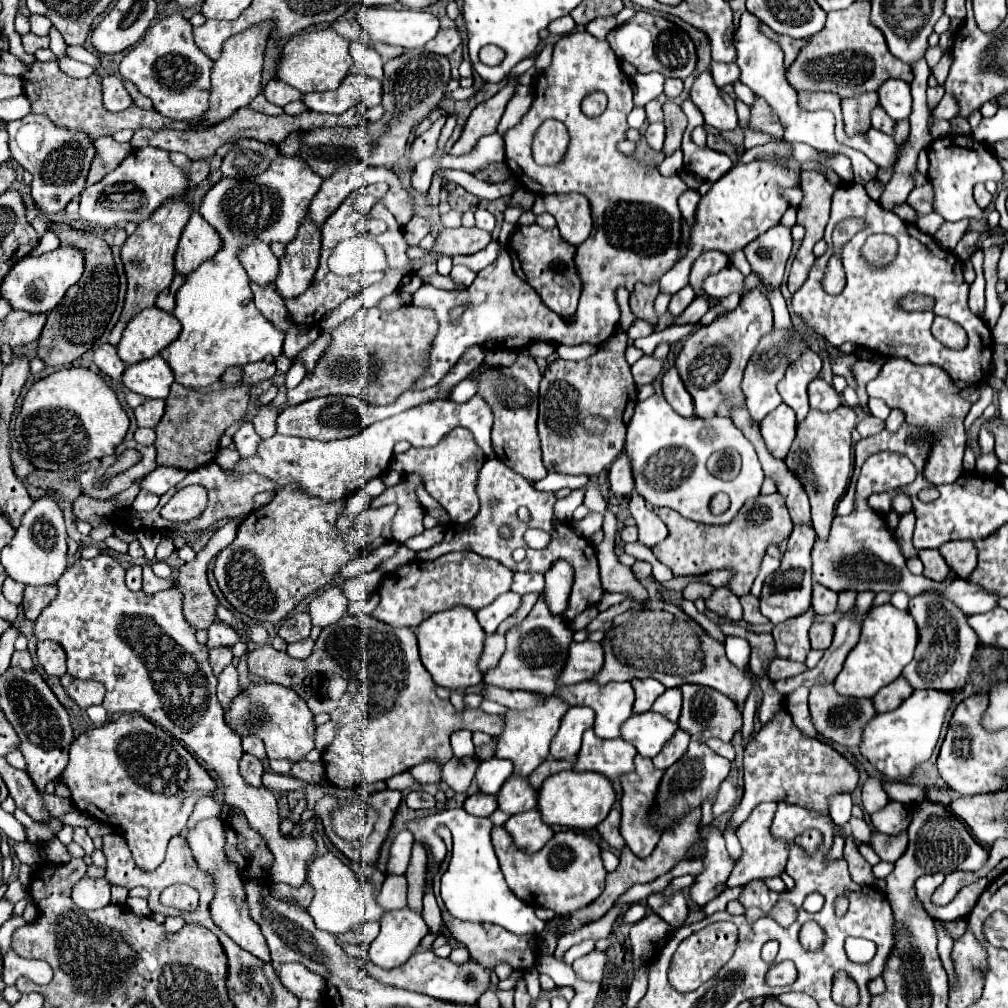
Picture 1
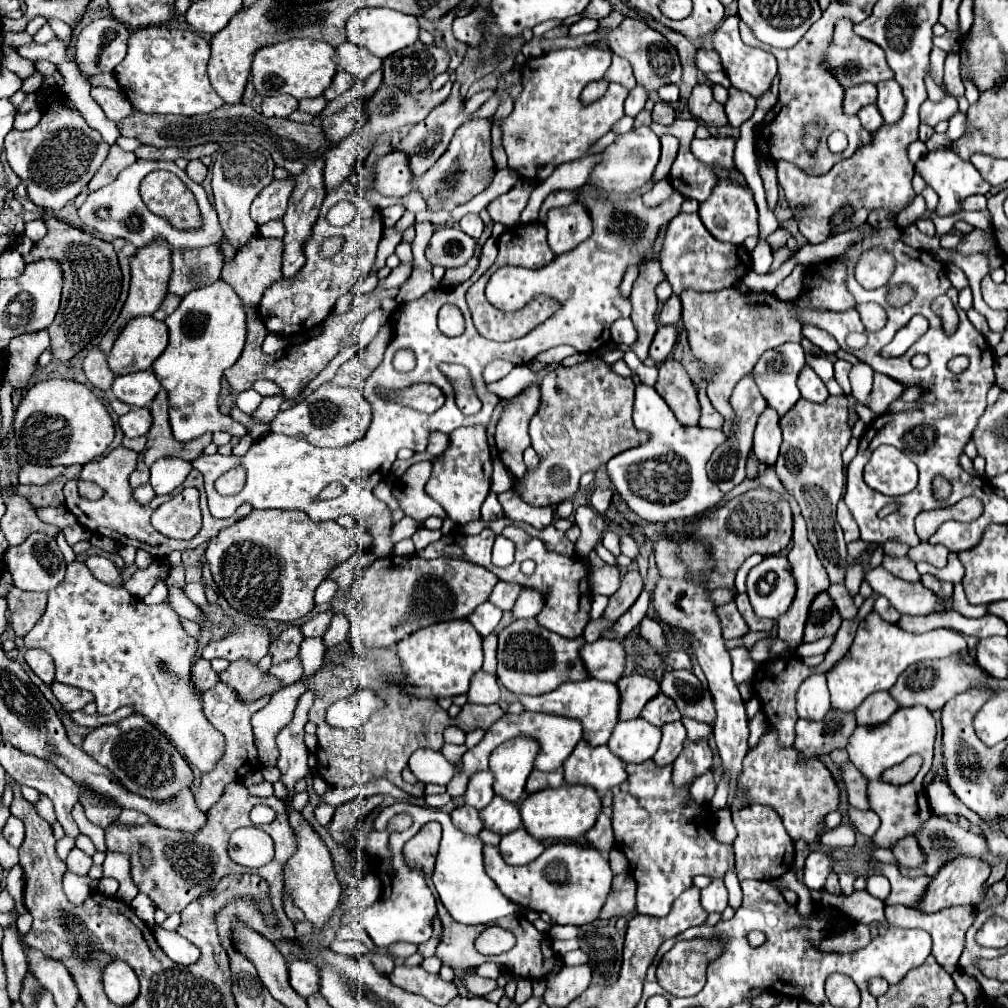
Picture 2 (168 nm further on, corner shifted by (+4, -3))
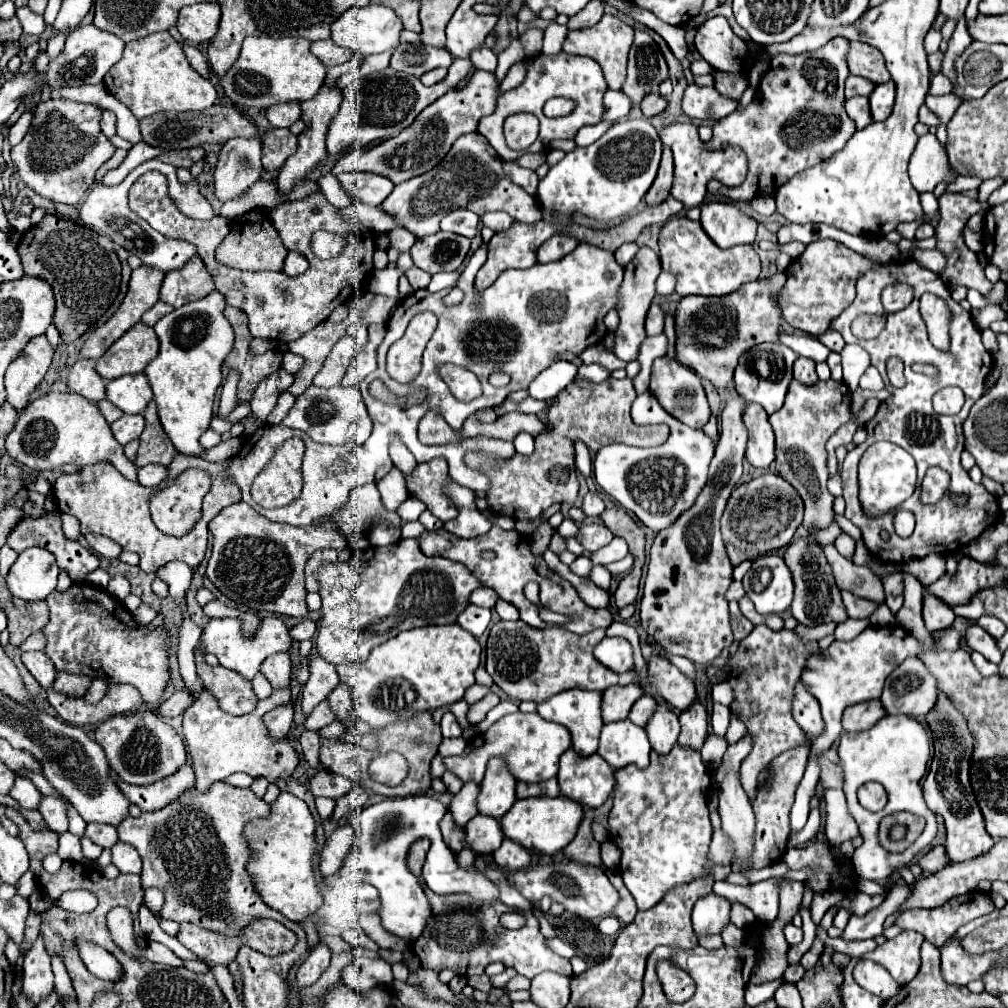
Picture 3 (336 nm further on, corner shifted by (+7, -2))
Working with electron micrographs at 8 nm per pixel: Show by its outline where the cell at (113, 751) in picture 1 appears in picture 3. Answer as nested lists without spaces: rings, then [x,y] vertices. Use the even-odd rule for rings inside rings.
[[[135,712],[113,716],[95,730],[95,740],[103,746],[111,768],[127,784],[151,784],[175,774],[185,764],[187,752],[181,736],[155,712]]]

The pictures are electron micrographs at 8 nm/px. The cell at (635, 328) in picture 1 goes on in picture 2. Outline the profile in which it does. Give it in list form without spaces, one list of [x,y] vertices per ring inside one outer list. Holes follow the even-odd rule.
[[[618,319],[614,325],[612,325],[612,341],[614,343],[624,343],[624,345],[632,345],[636,343],[636,337],[638,337],[638,331],[632,323],[632,319]]]

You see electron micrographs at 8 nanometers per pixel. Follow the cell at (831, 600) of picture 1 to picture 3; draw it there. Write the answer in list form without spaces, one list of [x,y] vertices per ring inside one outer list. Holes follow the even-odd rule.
[[[843,592],[843,602],[845,602],[849,618],[869,618],[879,608],[877,602],[869,600],[869,598],[855,596],[851,592]]]

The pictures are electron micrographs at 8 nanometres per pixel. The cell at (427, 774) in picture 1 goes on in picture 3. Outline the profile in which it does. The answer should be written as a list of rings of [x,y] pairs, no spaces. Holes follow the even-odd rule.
[[[515,712],[499,718],[485,734],[473,736],[463,754],[445,758],[445,766],[449,772],[457,774],[463,782],[481,784],[489,758],[501,758],[517,780],[543,782],[557,774],[559,756],[565,750],[569,750],[569,746],[571,746],[571,734],[561,724],[547,722],[537,712],[533,714]]]

